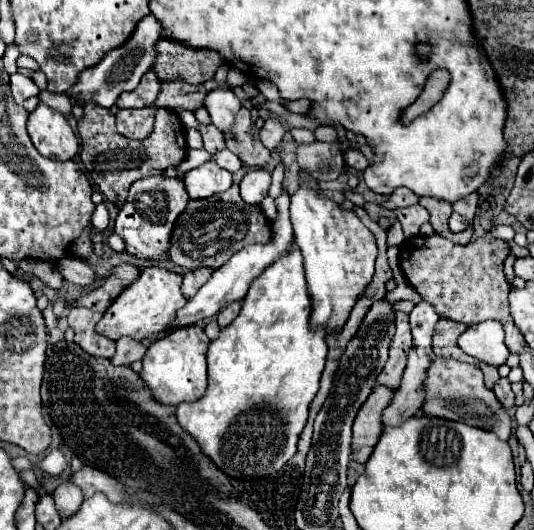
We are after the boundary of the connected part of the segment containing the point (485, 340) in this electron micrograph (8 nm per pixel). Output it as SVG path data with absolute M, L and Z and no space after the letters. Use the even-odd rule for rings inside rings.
M484 320L480 324L468 326L468 330L458 338L458 346L468 356L492 366L506 364L510 354L504 344L504 330L496 320Z

